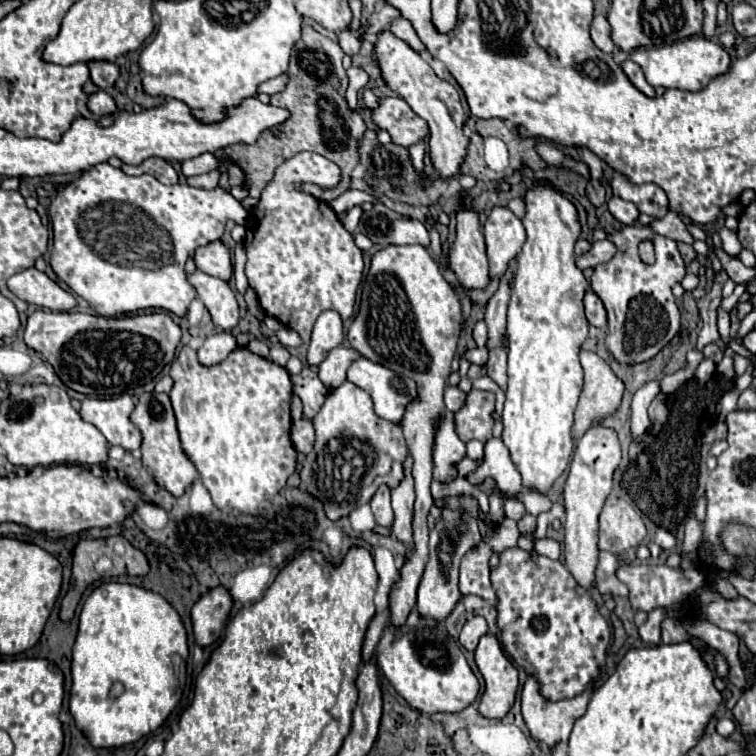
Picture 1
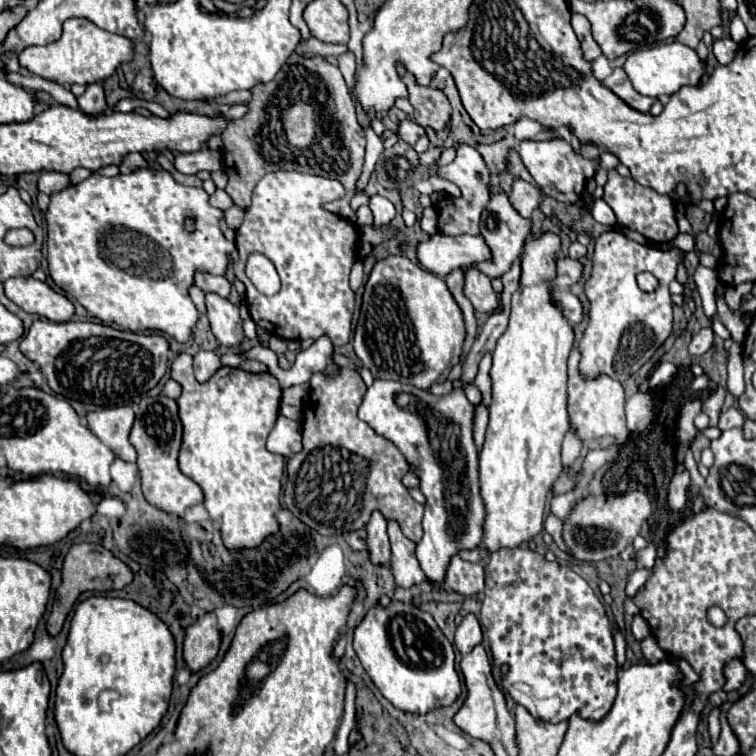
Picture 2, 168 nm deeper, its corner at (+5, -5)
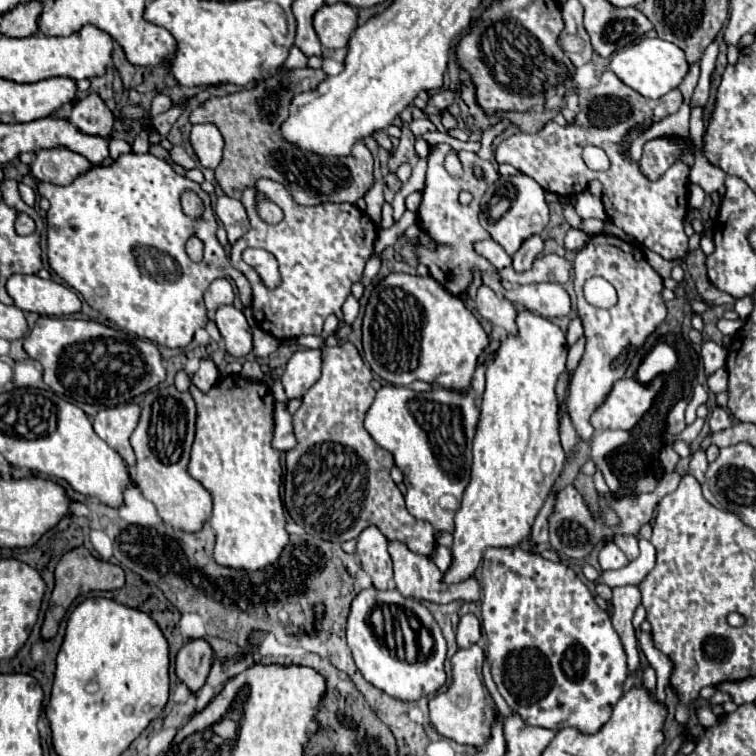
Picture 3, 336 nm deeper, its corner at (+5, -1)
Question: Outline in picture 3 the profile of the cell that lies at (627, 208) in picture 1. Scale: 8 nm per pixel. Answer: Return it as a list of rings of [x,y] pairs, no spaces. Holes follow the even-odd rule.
[[[583,191],[579,195],[575,195],[575,211],[581,219],[591,219],[591,217],[597,217],[597,219],[607,219],[605,215],[605,207],[601,203],[599,197],[591,195],[589,191]]]

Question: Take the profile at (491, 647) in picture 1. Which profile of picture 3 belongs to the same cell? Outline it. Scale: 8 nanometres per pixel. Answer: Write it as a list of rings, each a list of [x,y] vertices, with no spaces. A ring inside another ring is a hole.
[[[478,644],[473,649],[459,649],[451,657],[451,685],[447,691],[429,699],[429,719],[441,737],[453,739],[459,745],[481,747],[489,738],[493,716],[500,714],[486,689],[482,677],[484,650]]]

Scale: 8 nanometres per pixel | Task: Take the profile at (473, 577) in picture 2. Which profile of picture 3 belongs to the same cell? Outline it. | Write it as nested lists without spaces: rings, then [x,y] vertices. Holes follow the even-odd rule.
[[[437,545],[435,551],[433,551],[433,555],[431,555],[431,559],[439,567],[439,571],[445,573],[449,569],[449,565],[451,565],[451,551],[447,547],[443,547],[443,545]]]

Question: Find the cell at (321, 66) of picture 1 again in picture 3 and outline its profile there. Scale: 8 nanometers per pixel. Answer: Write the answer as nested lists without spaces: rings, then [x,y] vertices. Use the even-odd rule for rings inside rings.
[[[285,69],[273,73],[273,77],[261,81],[255,89],[247,87],[225,97],[211,97],[203,105],[191,111],[195,121],[213,123],[225,139],[223,161],[215,169],[217,185],[227,197],[239,199],[245,187],[253,187],[261,177],[273,179],[289,189],[299,205],[321,205],[321,203],[355,203],[373,185],[373,157],[363,143],[353,147],[349,159],[329,159],[309,155],[309,151],[297,151],[291,143],[281,139],[277,127],[289,113],[289,99],[297,93],[311,91],[325,79],[321,69]]]

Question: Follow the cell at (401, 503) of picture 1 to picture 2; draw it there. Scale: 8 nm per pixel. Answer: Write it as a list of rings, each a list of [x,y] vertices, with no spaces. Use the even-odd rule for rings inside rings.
[[[389,519],[387,533],[391,539],[391,569],[395,575],[395,583],[399,587],[411,587],[421,581],[427,581],[415,557],[415,543],[403,535],[395,519]]]

